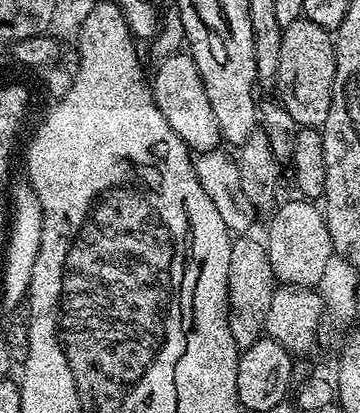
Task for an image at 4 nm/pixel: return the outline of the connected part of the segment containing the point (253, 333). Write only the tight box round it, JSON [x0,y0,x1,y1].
[228,234,276,349]

